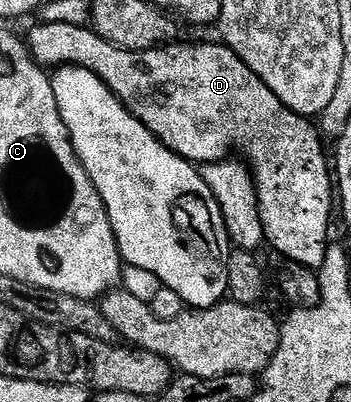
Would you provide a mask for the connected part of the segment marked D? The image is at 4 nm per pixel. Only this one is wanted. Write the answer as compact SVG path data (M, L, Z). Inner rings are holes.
M44 23L25 35L27 48L36 63L44 69L61 67L80 67L89 69L111 92L119 98L141 120L159 142L165 144L173 153L190 163L218 163L219 160L234 156L240 151L251 178L255 180L255 192L259 198L259 216L263 222L266 242L276 247L284 260L300 263L306 267L322 268L327 259L327 234L331 231L331 195L333 199L333 167L329 155L323 152L324 140L321 131L310 118L293 113L233 53L233 49L222 42L183 43L172 41L148 51L126 51L101 37L90 26L81 23Z

